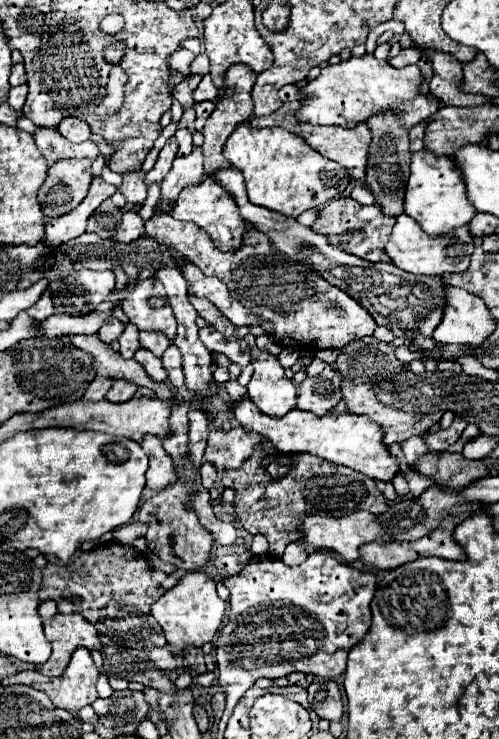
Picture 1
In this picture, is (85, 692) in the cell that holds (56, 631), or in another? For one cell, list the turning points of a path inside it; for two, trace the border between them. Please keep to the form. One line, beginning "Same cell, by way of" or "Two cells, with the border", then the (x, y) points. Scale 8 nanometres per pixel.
Two cells, with the border (18, 672), (35, 670), (48, 678), (57, 678), (67, 668), (73, 651), (76, 651), (79, 647), (86, 647), (86, 650), (90, 650)

